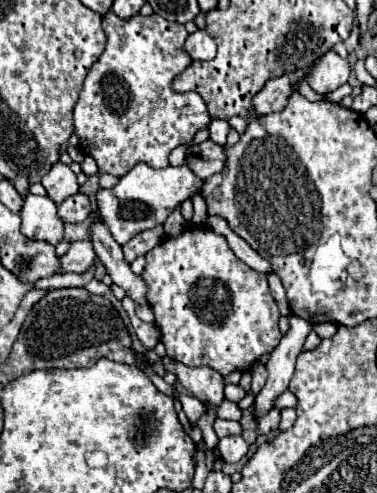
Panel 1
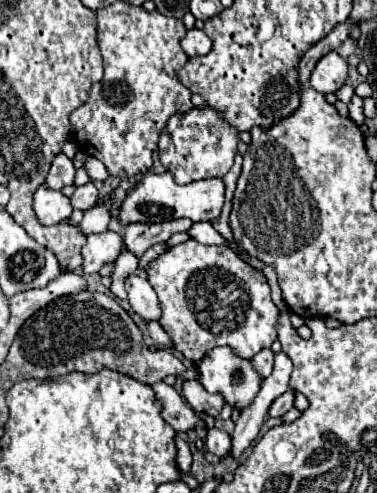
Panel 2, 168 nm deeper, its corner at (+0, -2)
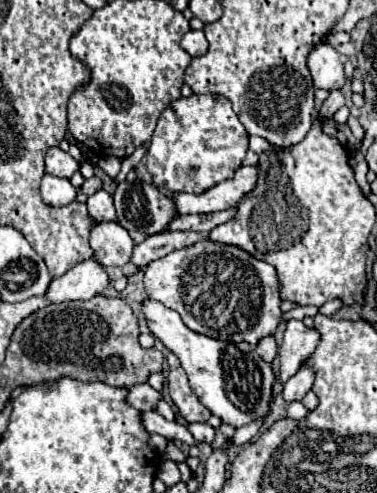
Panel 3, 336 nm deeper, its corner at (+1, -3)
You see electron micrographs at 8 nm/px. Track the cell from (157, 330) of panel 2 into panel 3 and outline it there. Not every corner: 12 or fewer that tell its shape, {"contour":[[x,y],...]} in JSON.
{"contour":[[174,352],[168,388],[186,422],[208,422],[212,412],[192,392]]}

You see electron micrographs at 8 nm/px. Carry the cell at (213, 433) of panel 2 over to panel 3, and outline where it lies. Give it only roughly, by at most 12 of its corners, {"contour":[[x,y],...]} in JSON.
{"contour":[[188,424],[198,442],[212,444],[214,428],[210,424]]}

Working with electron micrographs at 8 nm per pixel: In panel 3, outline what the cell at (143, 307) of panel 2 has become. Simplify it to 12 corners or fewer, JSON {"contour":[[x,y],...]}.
{"contour":[[142,302],[194,394],[234,428],[268,414],[276,376],[246,342],[186,328]]}

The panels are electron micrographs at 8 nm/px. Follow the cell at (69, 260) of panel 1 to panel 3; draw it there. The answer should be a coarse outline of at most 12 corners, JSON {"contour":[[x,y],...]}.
{"contour":[[116,222],[90,232],[94,260],[124,266],[132,254],[128,230]]}

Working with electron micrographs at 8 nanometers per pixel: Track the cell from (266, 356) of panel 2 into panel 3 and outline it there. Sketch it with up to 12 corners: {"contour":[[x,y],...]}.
{"contour":[[274,336],[258,342],[256,352],[264,362],[270,362],[278,354]]}

